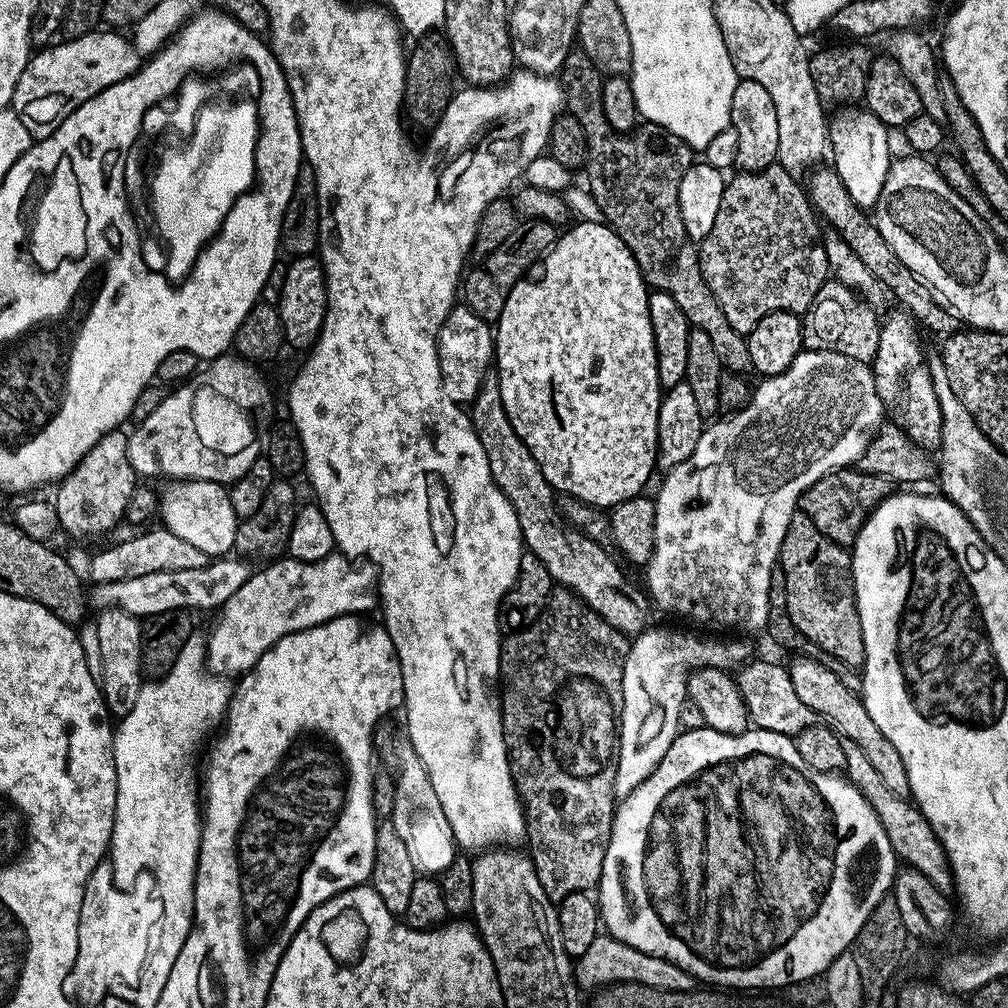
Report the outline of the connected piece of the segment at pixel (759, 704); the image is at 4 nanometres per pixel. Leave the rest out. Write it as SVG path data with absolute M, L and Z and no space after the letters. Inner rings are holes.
M756 660L745 663L735 673L734 679L742 698L746 702L748 719L755 727L765 728L783 736L795 738L800 732L806 730L811 724L817 723L818 717L802 698L794 691L794 682L790 682L790 674L782 663L771 664L768 660ZM753 663L753 664L752 664Z

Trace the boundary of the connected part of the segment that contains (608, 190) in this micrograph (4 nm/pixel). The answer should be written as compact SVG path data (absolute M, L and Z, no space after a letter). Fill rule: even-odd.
M579 50L568 53L564 67L558 73L558 79L564 90L564 103L567 115L573 116L582 126L582 134L586 134L586 150L588 151L588 182L586 188L589 190L595 202L602 208L607 225L613 228L622 238L622 242L630 250L634 262L638 262L640 272L644 275L644 283L649 289L658 292L668 292L682 314L686 314L689 325L692 328L710 334L710 343L714 345L714 351L718 354L718 362L724 367L725 373L744 374L752 367L750 362L750 350L746 336L727 322L722 314L714 294L706 284L706 279L699 269L699 258L697 256L697 245L686 234L686 226L682 226L682 210L678 206L678 186L682 182L682 174L692 167L694 163L694 149L678 135L672 134L670 130L664 129L662 125L652 123L641 123L630 132L616 132L610 122L606 122L602 110L602 86L604 80L602 73L592 65L590 58Z

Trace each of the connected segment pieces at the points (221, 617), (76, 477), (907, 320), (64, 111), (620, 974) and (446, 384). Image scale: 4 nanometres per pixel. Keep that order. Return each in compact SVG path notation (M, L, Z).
M343 554L321 560L276 558L252 576L215 613L216 625L206 636L206 667L225 678L249 672L286 634L301 632L339 616L368 614L378 604L376 567L369 560Z
M116 429L105 434L83 456L78 466L65 476L55 489L56 500L52 502L56 522L70 534L82 538L100 536L108 531L113 531L124 517L124 512L131 494L137 483L136 471L130 466L128 456L128 435L123 429Z
M904 310L892 312L883 319L878 334L878 354L874 354L871 370L878 398L882 398L891 419L918 446L939 449L942 442L942 410L934 390L930 360L924 357L921 329Z
M93 30L41 47L29 59L26 70L22 70L10 108L16 112L18 121L22 122L33 141L45 140L54 134L54 130L58 130L78 106L139 70L142 56L128 36L116 30L100 31Z
M607 934L598 935L590 942L590 950L575 961L574 971L577 985L584 990L599 990L609 984L641 984L675 992L690 992L694 987L694 978L686 970L666 958L642 954L642 950L634 950L634 946L626 946L626 942L618 942Z
M466 306L453 308L442 322L442 330L436 339L438 346L438 366L442 370L442 390L451 400L461 406L471 405L478 394L482 382L494 364L494 328L491 323Z

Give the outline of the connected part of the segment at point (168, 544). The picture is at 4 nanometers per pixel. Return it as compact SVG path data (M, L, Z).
M163 526L152 528L149 532L137 531L129 540L112 542L109 548L104 548L101 552L96 552L92 556L92 561L88 564L88 572L93 577L95 583L118 582L120 579L130 579L141 577L142 574L151 574L155 571L168 570L189 570L206 566L210 558L198 550L191 542L185 542L183 538L178 538Z

